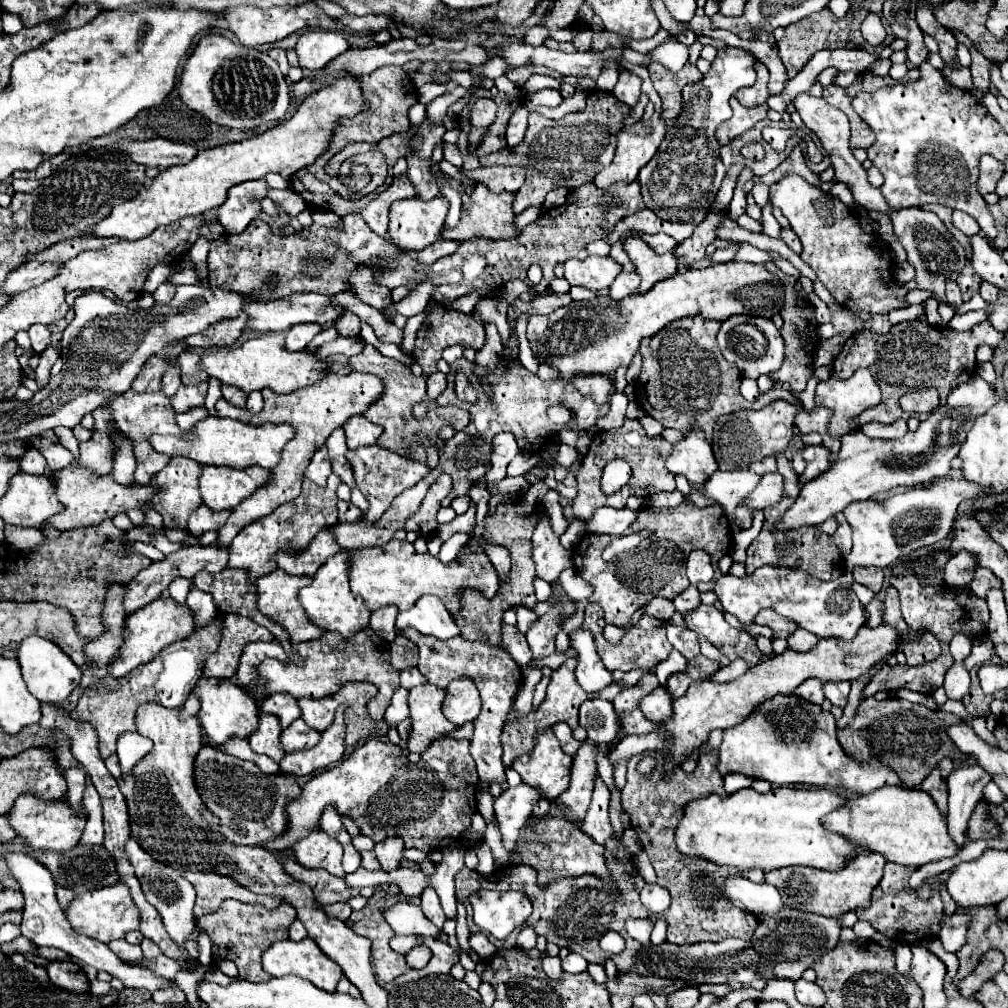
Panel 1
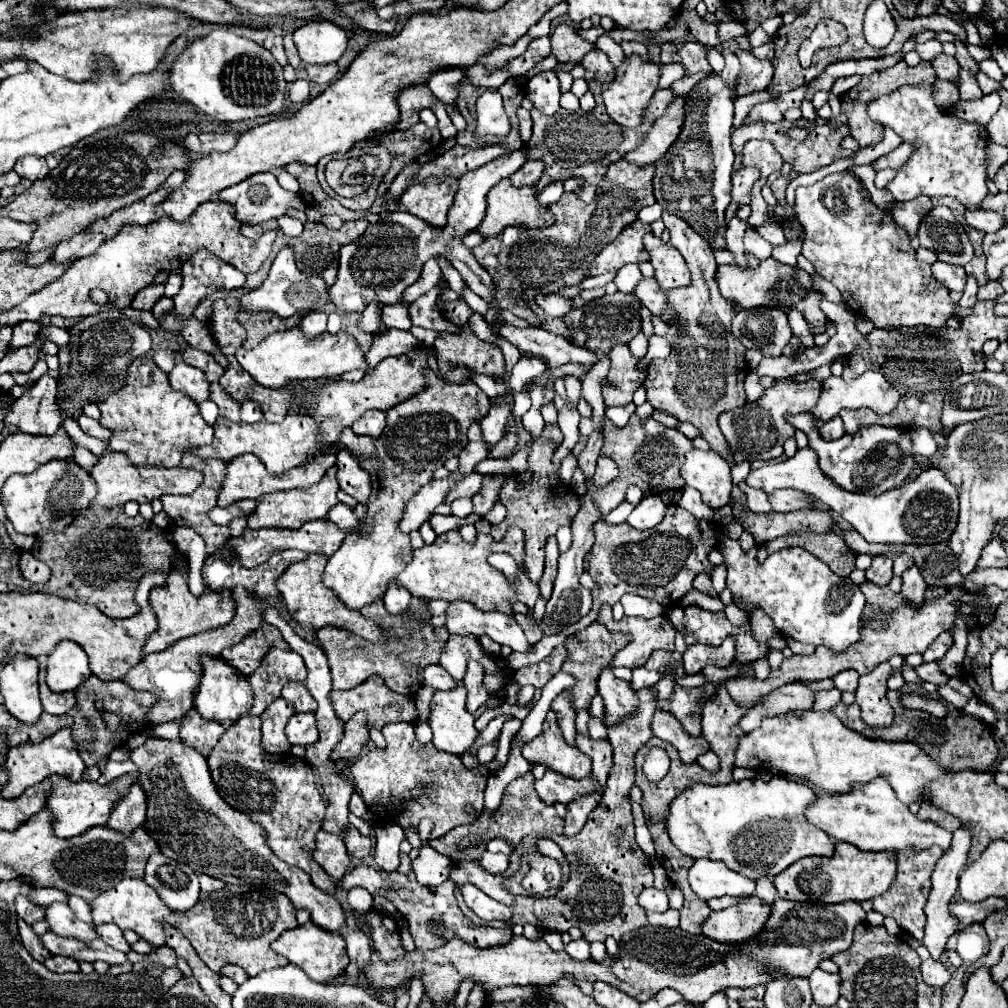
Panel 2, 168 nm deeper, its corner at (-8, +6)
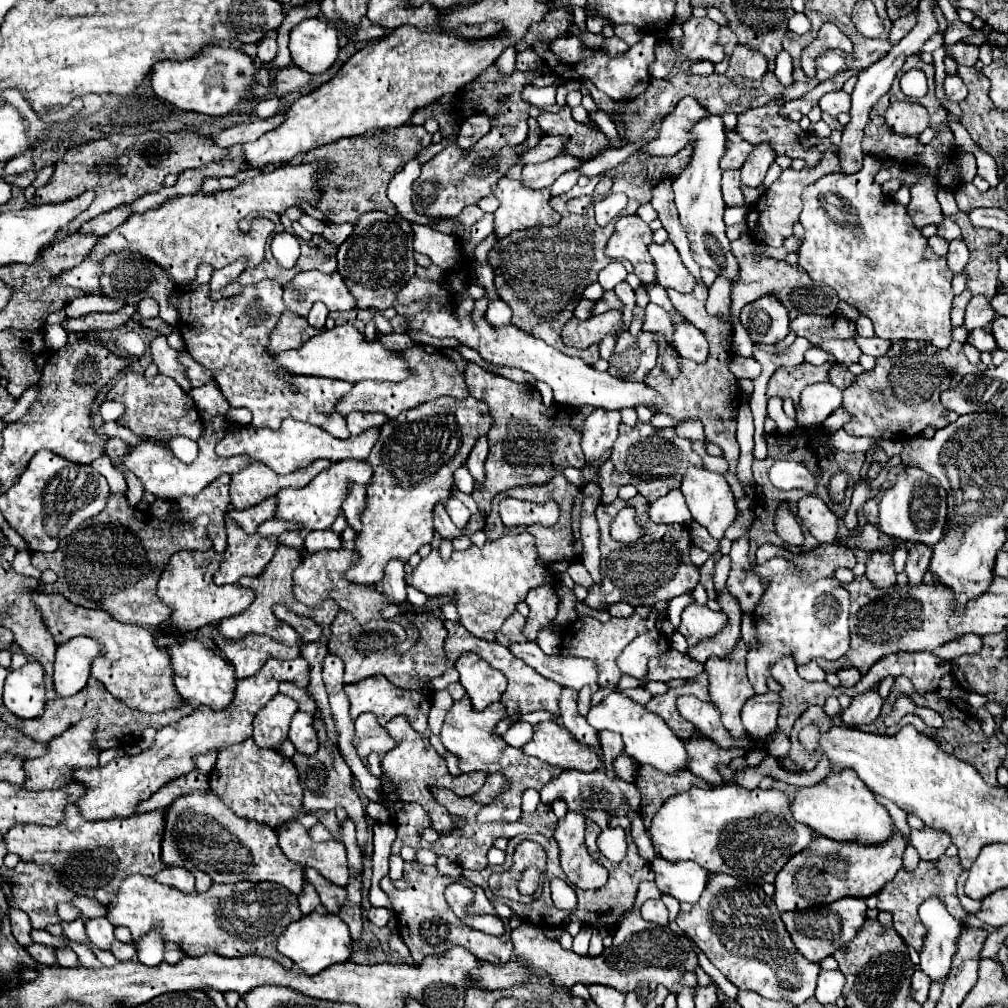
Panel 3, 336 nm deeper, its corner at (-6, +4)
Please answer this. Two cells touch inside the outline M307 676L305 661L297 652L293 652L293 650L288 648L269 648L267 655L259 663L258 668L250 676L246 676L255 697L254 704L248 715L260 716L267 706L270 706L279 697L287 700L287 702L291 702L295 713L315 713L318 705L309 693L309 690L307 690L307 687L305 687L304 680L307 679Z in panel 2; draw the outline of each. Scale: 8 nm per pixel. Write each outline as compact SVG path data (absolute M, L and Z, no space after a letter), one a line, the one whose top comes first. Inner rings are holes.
M269 648L258 668L246 676L255 697L248 715L260 716L267 706L281 696L286 684L304 682L307 676L305 661L297 652L288 648Z
M289 682L282 688L280 697L293 704L295 713L315 713L318 707L304 682Z

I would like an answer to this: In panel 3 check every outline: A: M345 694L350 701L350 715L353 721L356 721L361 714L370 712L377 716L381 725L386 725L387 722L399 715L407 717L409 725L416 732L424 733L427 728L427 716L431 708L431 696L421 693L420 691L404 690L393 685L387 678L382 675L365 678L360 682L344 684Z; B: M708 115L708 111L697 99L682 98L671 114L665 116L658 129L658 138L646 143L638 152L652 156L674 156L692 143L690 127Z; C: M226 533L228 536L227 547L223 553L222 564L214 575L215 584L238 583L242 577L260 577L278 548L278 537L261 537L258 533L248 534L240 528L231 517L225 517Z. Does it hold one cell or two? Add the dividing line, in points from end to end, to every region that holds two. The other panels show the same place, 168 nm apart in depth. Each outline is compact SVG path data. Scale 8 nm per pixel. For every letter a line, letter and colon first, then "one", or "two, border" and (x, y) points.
A: one
B: one
C: one

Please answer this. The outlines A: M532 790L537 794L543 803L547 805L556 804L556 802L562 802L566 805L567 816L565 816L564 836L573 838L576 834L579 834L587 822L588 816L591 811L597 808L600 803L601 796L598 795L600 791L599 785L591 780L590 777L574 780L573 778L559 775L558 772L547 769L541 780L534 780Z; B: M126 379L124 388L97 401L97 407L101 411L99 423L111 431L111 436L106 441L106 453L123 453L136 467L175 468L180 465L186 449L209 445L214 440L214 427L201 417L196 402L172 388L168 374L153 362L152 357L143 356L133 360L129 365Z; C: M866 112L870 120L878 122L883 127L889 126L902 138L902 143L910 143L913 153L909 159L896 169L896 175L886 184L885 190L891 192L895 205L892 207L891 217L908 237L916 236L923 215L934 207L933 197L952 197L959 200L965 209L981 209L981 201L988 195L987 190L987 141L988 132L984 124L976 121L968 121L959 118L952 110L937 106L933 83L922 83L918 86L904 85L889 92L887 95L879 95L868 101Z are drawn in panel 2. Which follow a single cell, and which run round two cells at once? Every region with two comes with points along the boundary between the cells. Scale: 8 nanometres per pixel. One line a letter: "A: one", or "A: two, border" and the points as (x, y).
A: two, border (597, 793), (579, 795), (566, 805)
B: one
C: two, border (930, 199), (926, 195), (919, 195), (913, 199), (895, 203)

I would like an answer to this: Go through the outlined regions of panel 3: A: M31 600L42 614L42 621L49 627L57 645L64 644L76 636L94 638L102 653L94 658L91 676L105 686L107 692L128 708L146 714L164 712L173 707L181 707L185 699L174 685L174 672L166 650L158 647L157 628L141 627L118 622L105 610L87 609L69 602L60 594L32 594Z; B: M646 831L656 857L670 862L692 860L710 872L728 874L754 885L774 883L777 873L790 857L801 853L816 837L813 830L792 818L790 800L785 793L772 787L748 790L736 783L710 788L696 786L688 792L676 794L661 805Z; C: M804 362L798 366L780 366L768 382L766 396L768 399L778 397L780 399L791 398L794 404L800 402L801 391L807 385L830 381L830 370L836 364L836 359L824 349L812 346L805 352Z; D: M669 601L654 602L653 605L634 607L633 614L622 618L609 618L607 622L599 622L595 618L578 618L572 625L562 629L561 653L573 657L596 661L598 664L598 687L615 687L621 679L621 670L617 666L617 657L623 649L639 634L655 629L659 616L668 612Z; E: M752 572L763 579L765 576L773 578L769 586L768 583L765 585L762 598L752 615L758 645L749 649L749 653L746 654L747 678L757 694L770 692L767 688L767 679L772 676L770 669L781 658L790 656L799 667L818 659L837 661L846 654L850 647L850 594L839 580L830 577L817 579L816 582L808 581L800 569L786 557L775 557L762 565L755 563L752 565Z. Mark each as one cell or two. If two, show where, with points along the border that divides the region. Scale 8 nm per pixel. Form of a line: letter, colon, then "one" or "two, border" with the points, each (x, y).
A: one
B: one
C: two, border (828, 353), (827, 359), (820, 365), (804, 361)
D: one
E: one

